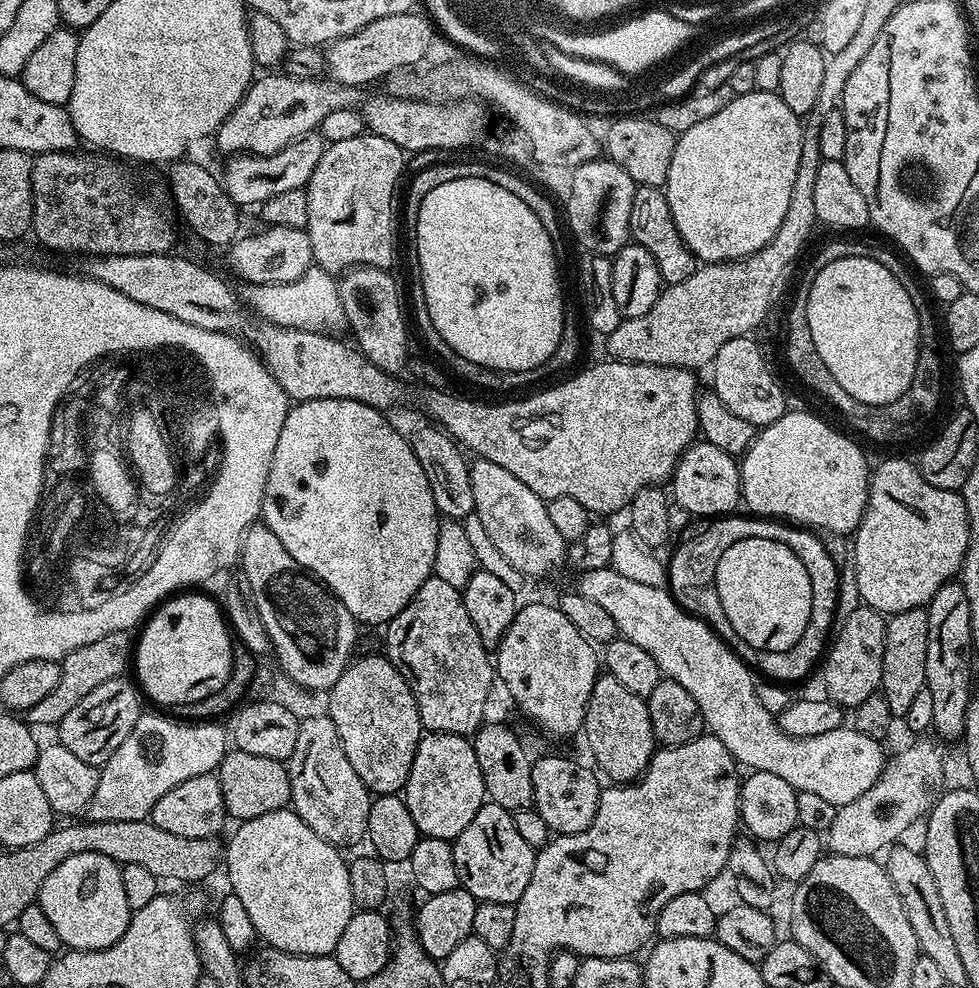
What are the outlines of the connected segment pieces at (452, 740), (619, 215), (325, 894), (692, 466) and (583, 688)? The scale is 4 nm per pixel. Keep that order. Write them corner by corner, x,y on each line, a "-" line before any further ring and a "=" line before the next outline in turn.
441,732
421,735
414,754
414,766
410,766
410,778
402,795
421,837
442,838
449,842
455,840
466,826
470,826
474,814
478,814
486,802
482,770
471,739
=
597,158
574,168
573,185
566,197
566,228
576,235
585,253
611,258
629,243
630,206
634,206
637,187
622,166
607,158
=
280,808
276,812
267,812
258,818
250,818
243,821
239,825
240,828
232,837
229,838
228,844
226,840
226,868
228,864
228,884
231,895
237,896
242,902
242,906
250,913
250,922
254,922
254,930
257,937
267,947
277,948
283,952
290,954
298,954
299,956
330,956
333,955
338,946
338,942
342,938
342,930
346,930
346,922
350,922
354,905
352,895
350,894
350,874
348,873
349,861
340,857
341,849
335,844
326,842
322,838
318,838
318,834
314,834
314,830
310,830
310,826
306,826
306,822
302,822
302,818
297,812
293,812
288,808
=
694,442
680,455
676,471
670,477
670,496
675,504
685,507
692,518
719,518
741,507
740,466
737,457
703,442
=
528,604
517,611
514,622
504,632
494,652
494,672
504,683
512,700
548,736
572,736
584,727
584,715
594,690
594,682
602,675
602,656
597,645
592,644
574,627
574,622
562,614
558,606

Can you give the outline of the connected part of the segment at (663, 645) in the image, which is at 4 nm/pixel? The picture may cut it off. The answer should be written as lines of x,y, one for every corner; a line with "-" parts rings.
611,566
593,567
591,571
581,578
579,592
590,598
590,602
598,602
598,606
602,606
602,610
606,610
610,618
614,618
617,633
623,639
634,642
634,646
642,646
642,650
646,650
646,654
650,654
650,658
658,662
661,673
667,679
690,690
690,698
698,702
705,729
716,736
718,742
726,746
726,750
730,750
737,765
744,767
745,764
745,769
753,772
778,774
778,778
786,778
786,782
790,782
790,786
797,792
818,794
826,802
837,806
854,802
854,798
866,794
866,790
870,790
870,786
878,782
886,767
886,755
884,756
884,748
877,737
862,734
854,726
826,730
826,734
810,738
786,734
780,728
777,717
759,704
756,693
758,684
756,680
752,681
753,669
725,644
724,639
710,625
684,611
667,587
655,588
633,582
631,578
615,572

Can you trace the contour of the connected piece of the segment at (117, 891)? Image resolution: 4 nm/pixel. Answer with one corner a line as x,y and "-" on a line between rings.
83,852
74,854
62,862
42,882
38,902
42,910
46,910
46,918
50,918
54,930
58,930
58,938
65,949
85,952
86,950
102,950
114,946
122,934
126,934
126,926
130,922
134,909
126,902
126,890
122,886
121,865
114,863
106,854
94,854
93,852

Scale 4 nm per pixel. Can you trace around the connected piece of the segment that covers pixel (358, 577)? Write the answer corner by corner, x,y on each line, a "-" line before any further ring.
326,398
325,400
302,400
293,403
286,414
286,422
282,422
282,434
278,434
278,444
274,446
274,462
270,462
270,478
266,478
266,490
264,491
264,506
262,509
262,522
268,529
278,537
278,542
282,542
282,546
286,546
286,554
290,554
290,558
294,558
294,562
298,562
305,572
311,572
324,587
329,588
342,602
342,606
346,606
346,610
350,610
350,614
361,625
364,624
380,624
387,625
388,621
393,620
408,603
414,598
414,594
418,594
418,586
422,586
422,582
426,582
429,576
433,575
432,567
434,566
434,550
438,550
438,526
442,519
439,512
434,506
434,494
430,494
430,482
426,482
426,470
422,470
422,462
418,462
418,458
414,454
409,437
403,436
390,421
387,420
385,413
379,408
371,408
362,402
354,402
353,400
335,400
334,398

